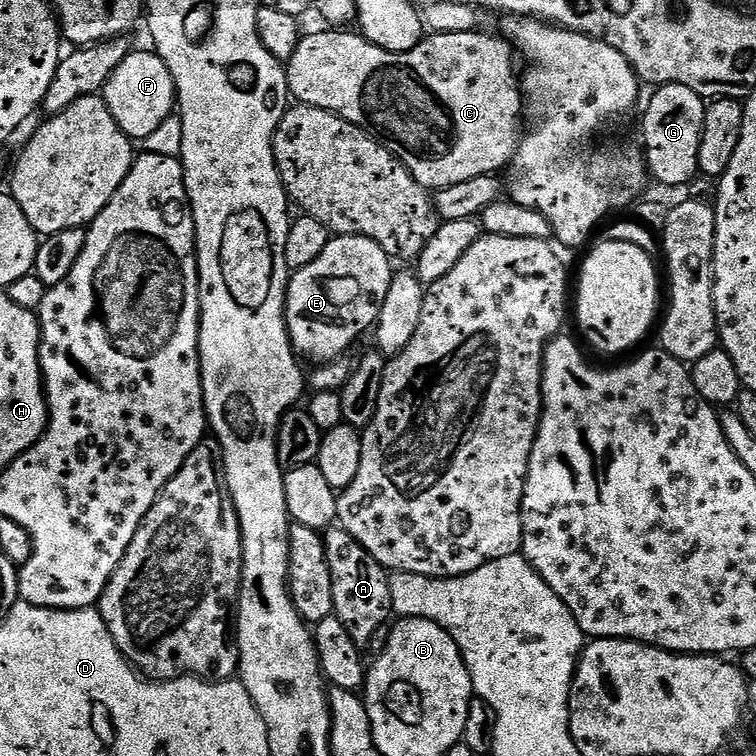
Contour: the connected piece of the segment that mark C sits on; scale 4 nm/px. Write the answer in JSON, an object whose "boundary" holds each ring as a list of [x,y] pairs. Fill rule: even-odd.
{"boundary":[[[324,30],[328,32],[312,32],[301,35],[300,42],[294,54],[286,62],[288,73],[288,90],[293,101],[309,104],[315,108],[321,108],[332,112],[335,116],[341,116],[346,122],[358,126],[364,132],[369,132],[390,154],[394,154],[410,170],[410,174],[423,188],[439,190],[458,186],[458,182],[470,182],[470,178],[482,178],[493,174],[500,174],[511,165],[516,148],[522,139],[520,132],[520,115],[526,112],[526,96],[522,91],[522,80],[516,77],[516,60],[514,49],[507,39],[499,35],[487,36],[481,30],[471,32],[432,32],[425,35],[414,46],[414,50],[405,52],[391,52],[382,50],[370,43],[359,31],[353,30]]]}

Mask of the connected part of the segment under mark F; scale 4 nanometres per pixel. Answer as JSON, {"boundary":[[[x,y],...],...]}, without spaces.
{"boundary":[[[152,50],[129,52],[122,66],[110,74],[102,95],[110,114],[114,114],[114,122],[118,122],[120,129],[133,142],[143,142],[161,122],[166,122],[166,118],[173,115],[177,107],[174,78],[166,62],[162,62],[162,58]]]}

